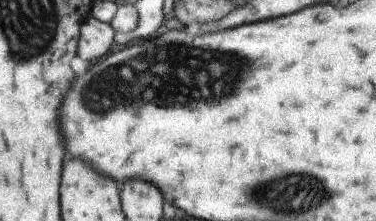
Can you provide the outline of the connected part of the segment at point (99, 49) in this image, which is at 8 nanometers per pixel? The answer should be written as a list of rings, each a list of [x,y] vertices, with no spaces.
[[[91,17],[85,21],[81,29],[79,57],[90,63],[100,61],[112,51],[116,43],[114,37],[116,37],[116,30],[110,23],[104,23]]]

